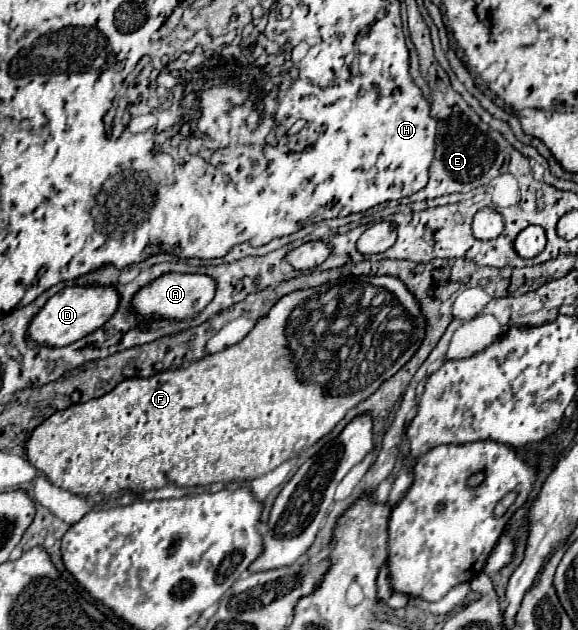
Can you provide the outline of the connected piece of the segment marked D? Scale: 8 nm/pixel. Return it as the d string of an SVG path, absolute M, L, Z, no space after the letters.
M68 286L60 290L56 296L52 296L44 304L44 308L32 318L32 324L28 326L28 340L52 348L68 346L84 338L88 332L100 328L106 320L112 318L116 308L118 308L118 294L112 286L90 286L90 288Z

